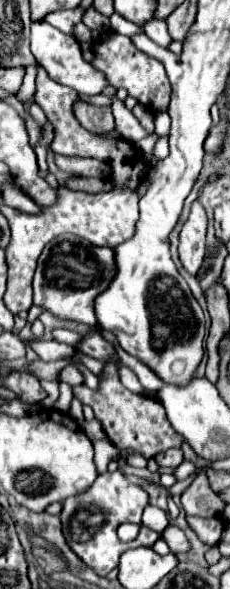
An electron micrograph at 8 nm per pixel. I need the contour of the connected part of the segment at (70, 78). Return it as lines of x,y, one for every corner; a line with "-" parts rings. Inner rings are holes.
34,22
32,24
32,38
30,38
30,50
34,54
34,58
38,60
38,64
48,72
48,76
64,86
74,88
78,94
102,94
102,90
110,84
108,78
96,70
90,62
86,62
82,58
78,40
74,36
62,34
60,30
56,30
54,26
50,26
48,22

